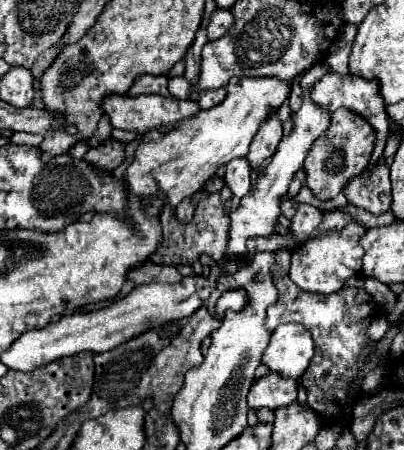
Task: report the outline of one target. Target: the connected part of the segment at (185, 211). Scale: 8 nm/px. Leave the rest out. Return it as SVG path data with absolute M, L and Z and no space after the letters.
M184 199L184 203L180 203L176 209L174 209L174 215L180 223L190 223L192 221L192 213L194 213L194 207L192 207L192 199Z

